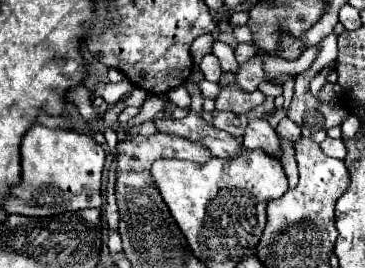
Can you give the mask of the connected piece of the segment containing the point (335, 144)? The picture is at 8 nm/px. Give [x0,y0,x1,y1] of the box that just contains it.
[320,137,346,159]

